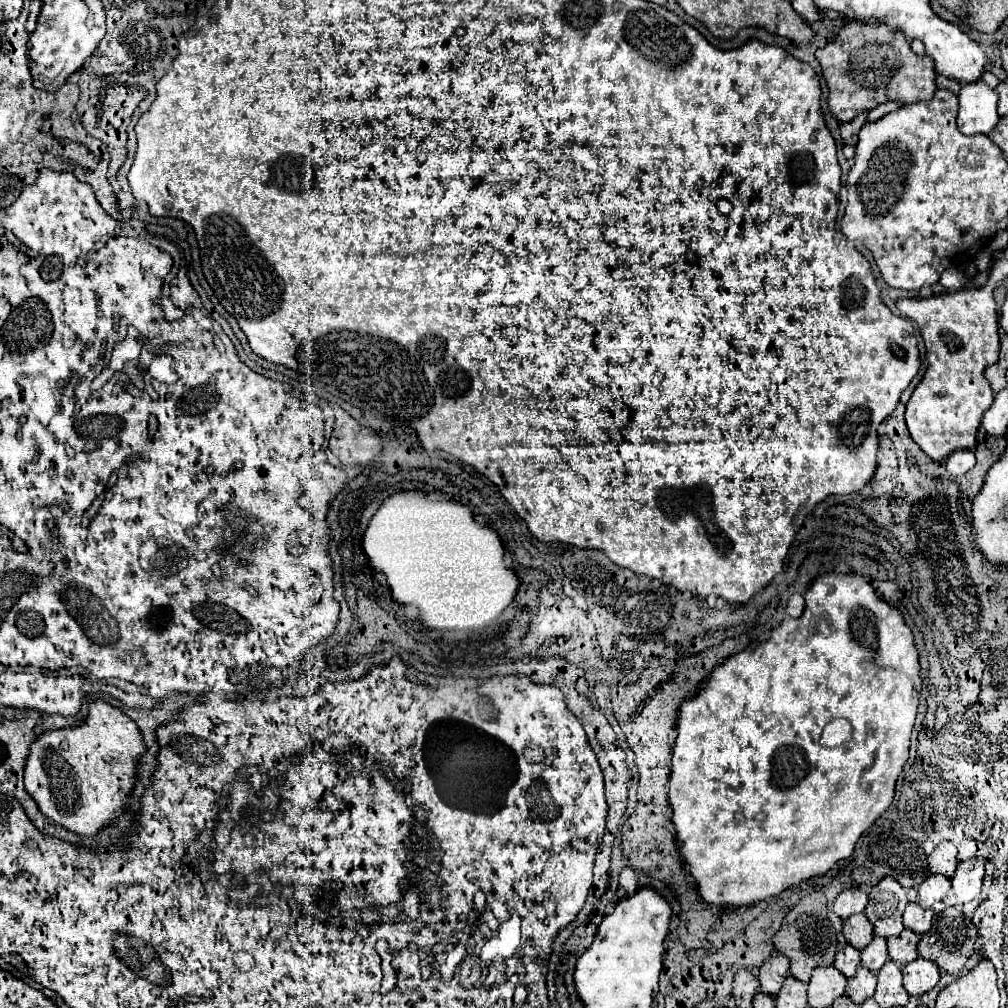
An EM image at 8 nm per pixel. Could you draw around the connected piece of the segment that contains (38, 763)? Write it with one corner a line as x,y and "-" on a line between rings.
96,700
90,704
88,720
82,726
46,732
36,740
26,762
24,786
42,816
76,836
94,838
100,830
114,826
114,818
126,812
138,784
140,758
146,752
148,748
134,720

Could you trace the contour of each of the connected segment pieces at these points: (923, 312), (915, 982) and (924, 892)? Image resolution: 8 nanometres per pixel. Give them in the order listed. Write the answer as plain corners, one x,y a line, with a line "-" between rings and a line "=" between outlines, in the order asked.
992,286
982,288
964,288
962,292
948,292
930,298
900,298
896,308
920,328
920,334
926,344
926,374
922,382
912,392
912,398
906,404
906,424
914,442
934,460
944,460
956,450
972,448
976,442
976,432
980,428
984,412
994,402
994,392
984,378
988,364
994,364
1000,354
998,340
998,320
996,304
992,298
=
916,958
914,962
902,968
902,976
904,976
904,988
908,990
908,994
920,996
938,984
940,972
938,972
938,966
932,964
930,960
=
932,874
930,878
926,878
926,880
918,886
918,896
920,896
918,904
920,904
922,908
932,908
936,902
940,902
940,900
948,894
950,888
952,888
950,878
942,876
942,874

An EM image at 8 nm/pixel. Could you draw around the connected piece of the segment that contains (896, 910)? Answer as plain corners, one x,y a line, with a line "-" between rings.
882,878
870,890
870,904
866,906
866,916
874,924
874,934
888,938
898,936
902,926
902,914
908,904
906,890
894,878

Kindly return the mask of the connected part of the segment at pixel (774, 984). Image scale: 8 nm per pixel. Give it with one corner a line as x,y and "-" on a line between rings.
774,952
770,958
764,960
764,964
758,970
760,990
774,996
782,988
786,974
788,974
788,958
780,952

